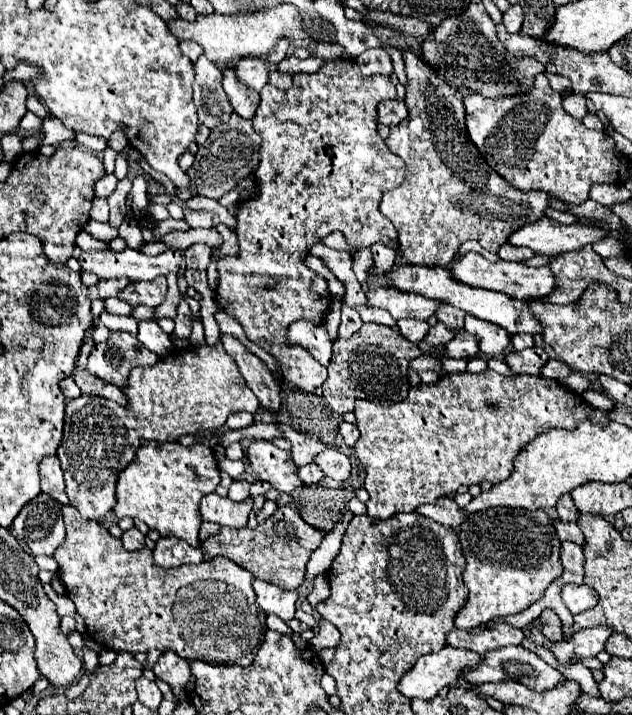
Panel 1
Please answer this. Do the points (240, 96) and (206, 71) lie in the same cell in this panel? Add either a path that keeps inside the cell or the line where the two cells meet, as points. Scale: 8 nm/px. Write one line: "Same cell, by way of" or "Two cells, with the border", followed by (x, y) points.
Two cells, with the border (223, 67), (223, 87), (225, 93), (227, 93), (227, 95), (229, 96), (229, 101), (233, 106), (234, 112)

